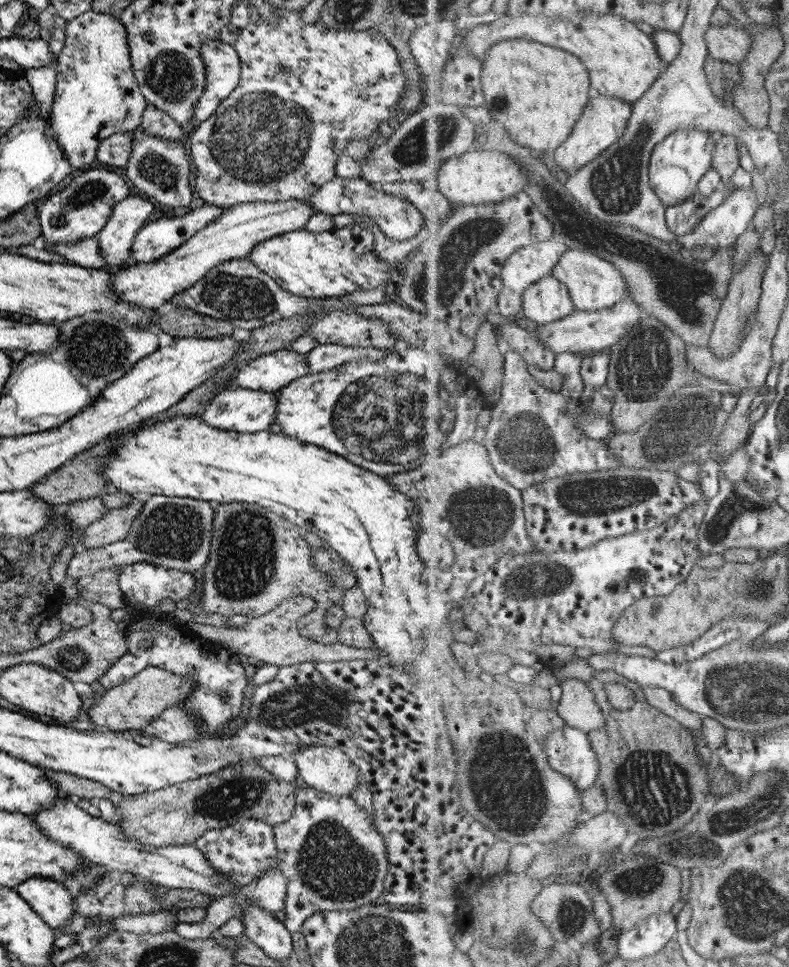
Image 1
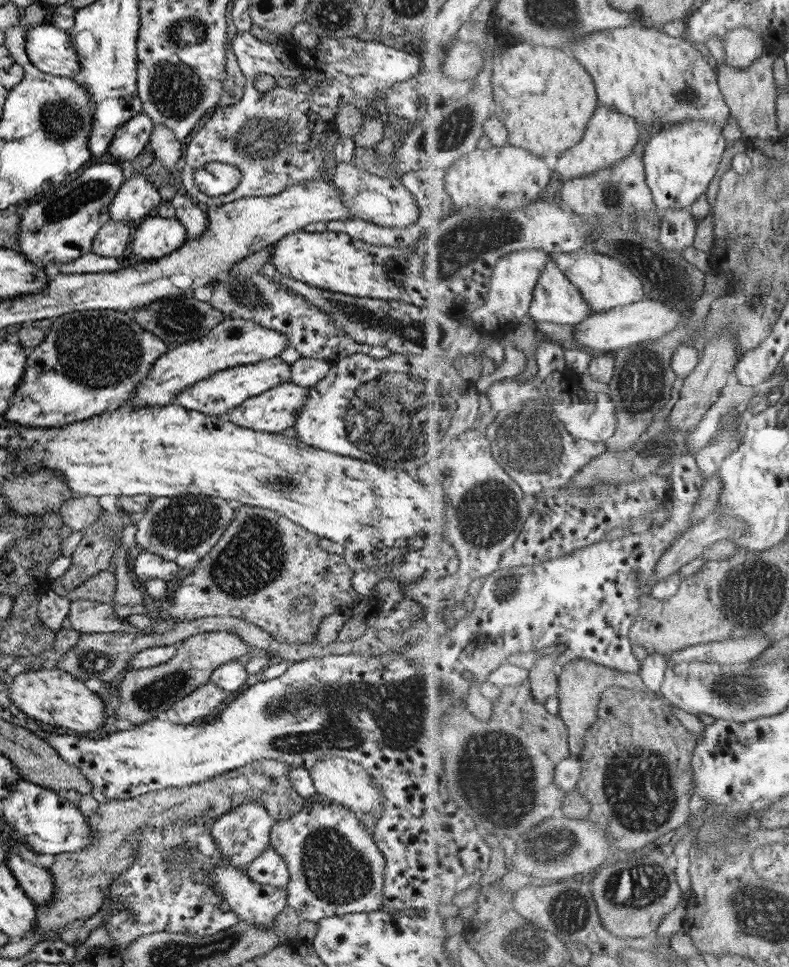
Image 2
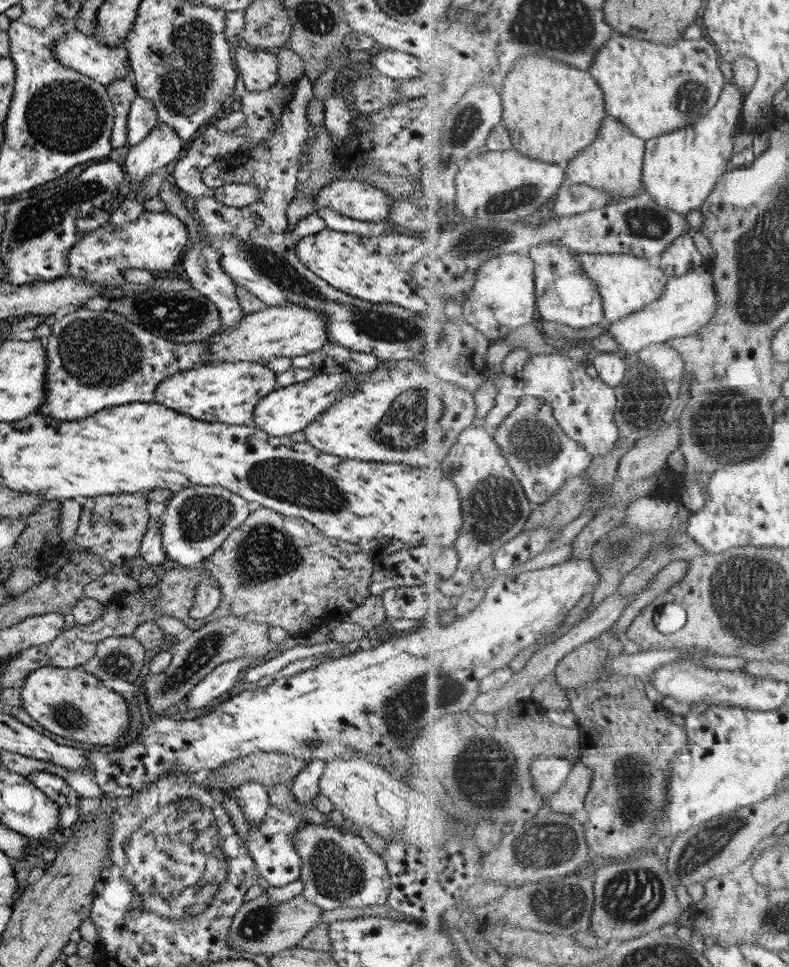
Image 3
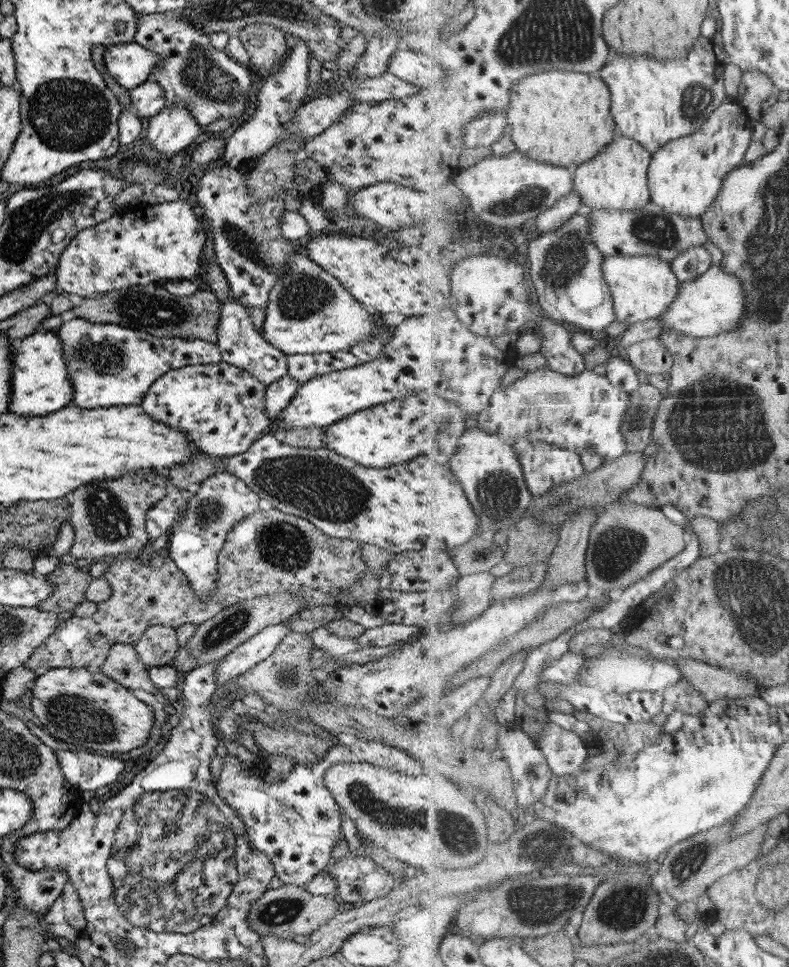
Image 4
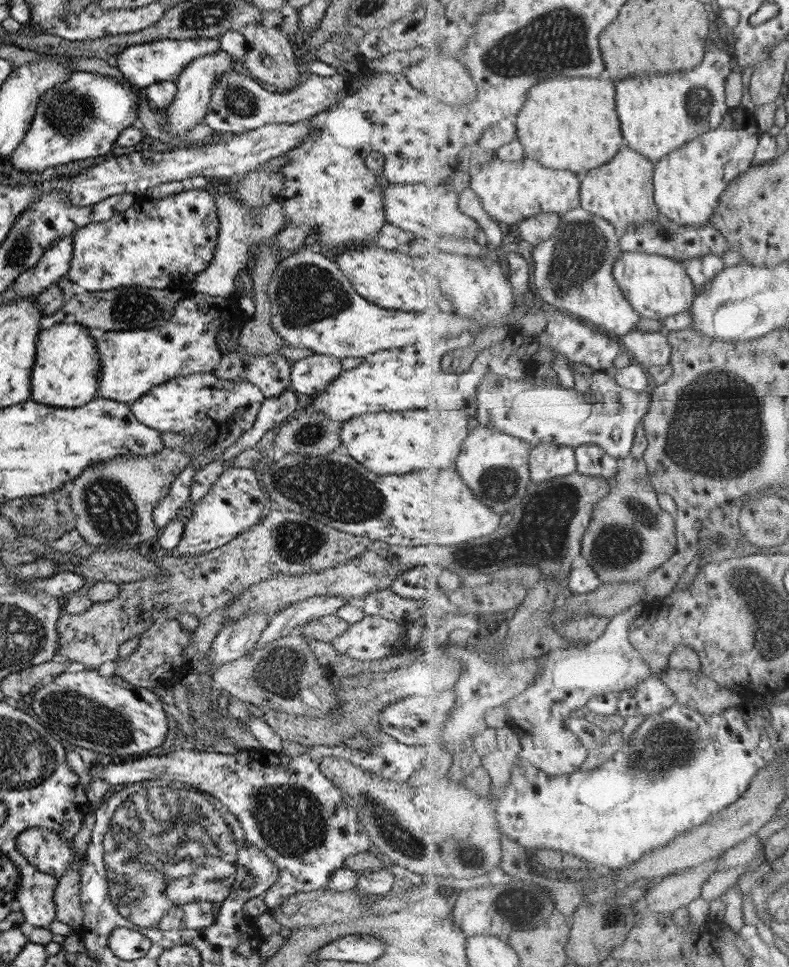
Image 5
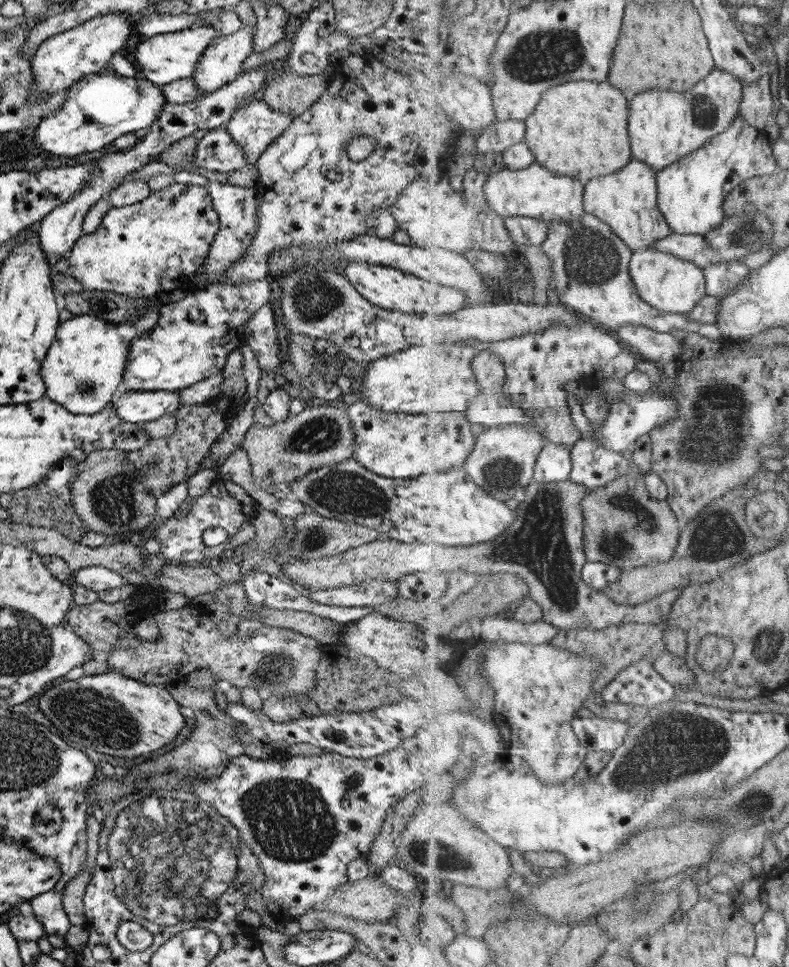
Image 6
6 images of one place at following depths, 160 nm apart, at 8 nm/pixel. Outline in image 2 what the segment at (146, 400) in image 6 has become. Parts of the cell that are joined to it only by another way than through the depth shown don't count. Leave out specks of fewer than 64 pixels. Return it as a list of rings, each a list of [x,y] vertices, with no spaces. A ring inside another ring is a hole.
[[[277,355],[253,364],[239,365],[215,372],[215,374],[207,378],[202,378],[199,382],[195,382],[189,388],[184,388],[179,394],[176,394],[175,398],[172,398],[172,402],[173,404],[177,402],[180,407],[190,411],[223,418],[223,415],[227,414],[233,407],[241,404],[243,400],[257,396],[268,388],[287,382],[289,377],[289,365],[281,360],[280,355]]]

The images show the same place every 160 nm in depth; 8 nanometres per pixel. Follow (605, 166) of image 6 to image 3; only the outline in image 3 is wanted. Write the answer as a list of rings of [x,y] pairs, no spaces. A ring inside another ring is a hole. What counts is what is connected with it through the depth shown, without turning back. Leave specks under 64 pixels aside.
[[[531,54],[521,58],[504,80],[500,95],[504,106],[503,123],[510,130],[514,148],[533,160],[550,164],[566,165],[577,158],[598,138],[598,132],[609,115],[605,93],[589,70],[551,60],[550,56],[545,55]]]

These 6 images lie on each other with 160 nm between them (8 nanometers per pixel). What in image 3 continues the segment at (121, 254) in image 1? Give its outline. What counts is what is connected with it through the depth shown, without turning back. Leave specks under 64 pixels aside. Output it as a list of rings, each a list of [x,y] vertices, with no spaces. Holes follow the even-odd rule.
[[[157,122],[135,146],[129,146],[123,162],[131,189],[128,198],[135,197],[147,174],[159,167],[169,168],[182,147],[183,142],[178,140],[173,129],[162,122]]]

